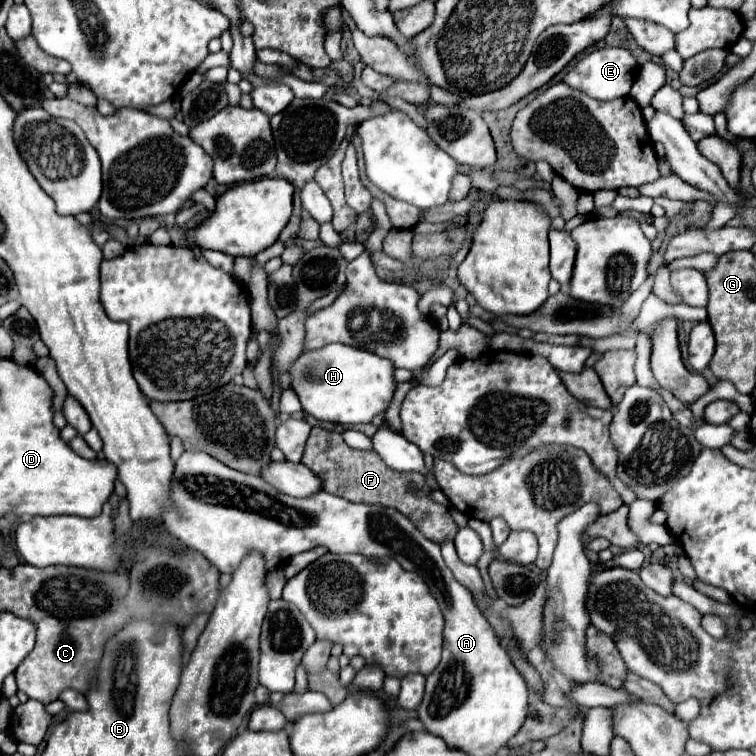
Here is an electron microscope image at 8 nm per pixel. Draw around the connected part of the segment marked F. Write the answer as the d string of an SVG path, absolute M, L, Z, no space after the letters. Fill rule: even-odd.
M312 428L310 438L306 442L306 450L302 456L302 464L306 464L314 474L318 474L324 480L324 490L336 496L342 496L352 502L364 502L364 504L380 504L380 506L392 506L408 516L408 520L432 542L440 544L442 540L452 540L458 532L456 522L452 520L448 508L444 504L432 502L428 498L428 486L422 478L422 474L416 472L396 472L390 470L376 452L364 452L350 448L340 432L326 430L326 428ZM408 484L414 484L418 492L410 492Z

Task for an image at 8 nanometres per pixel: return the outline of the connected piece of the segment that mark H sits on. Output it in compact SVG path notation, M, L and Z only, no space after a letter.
M328 344L320 350L302 352L292 366L288 366L290 388L302 402L302 410L320 422L332 424L362 424L388 408L396 382L390 360L372 352L358 350L346 344Z

